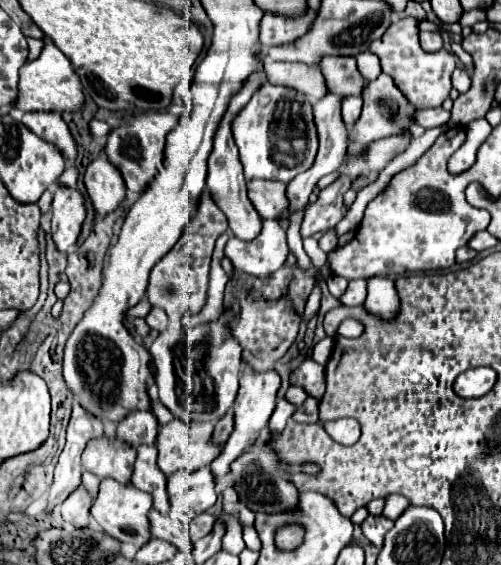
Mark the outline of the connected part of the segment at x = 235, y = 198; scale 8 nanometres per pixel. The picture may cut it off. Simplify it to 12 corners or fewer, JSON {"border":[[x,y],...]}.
{"border":[[252,74],[230,100],[206,188],[226,214],[232,236],[254,240],[260,214],[246,196],[244,172],[230,124],[264,80]]}

